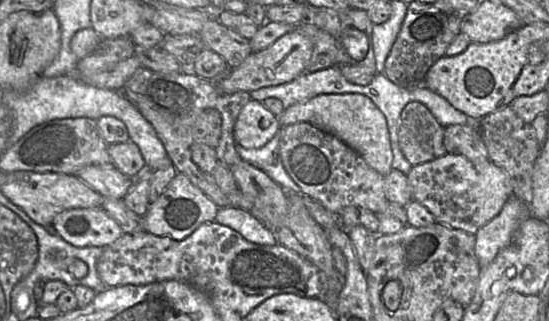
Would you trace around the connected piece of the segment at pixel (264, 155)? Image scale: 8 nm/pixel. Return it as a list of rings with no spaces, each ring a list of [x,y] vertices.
[[[279,131],[263,147],[257,149],[246,149],[237,144],[237,153],[253,166],[266,173],[273,181],[278,183],[286,191],[293,191],[302,195],[301,188],[292,180],[283,167],[279,157]]]

